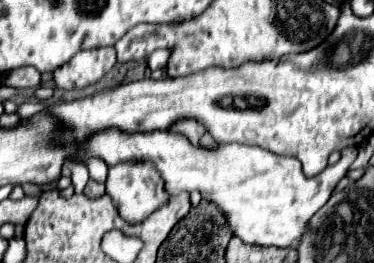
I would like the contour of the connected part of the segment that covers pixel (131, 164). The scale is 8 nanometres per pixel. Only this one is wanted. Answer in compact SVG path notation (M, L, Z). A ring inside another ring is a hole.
M126 161L112 165L106 179L106 191L110 193L120 217L124 217L124 221L128 223L144 221L148 215L154 213L156 207L164 205L164 201L168 199L168 193L164 191L164 181L150 161Z

